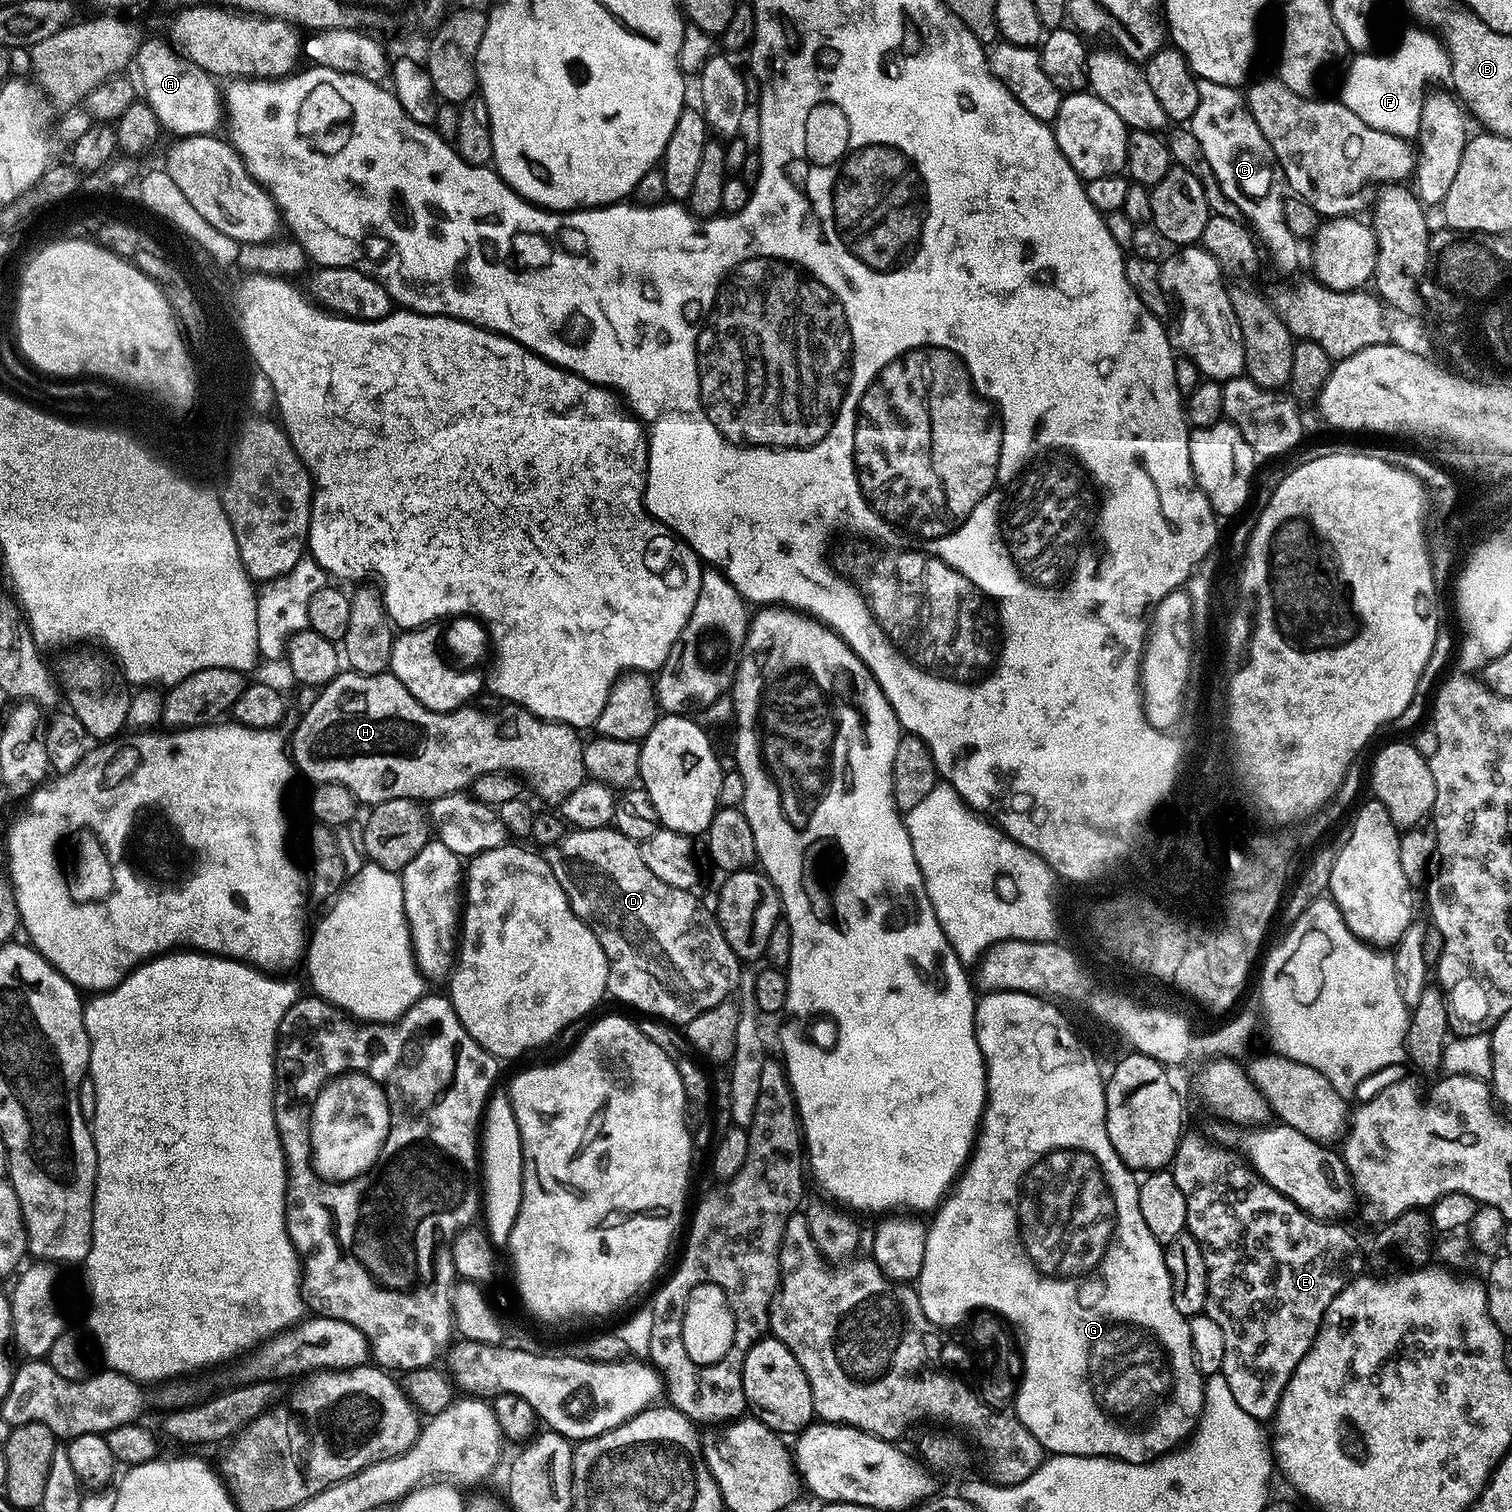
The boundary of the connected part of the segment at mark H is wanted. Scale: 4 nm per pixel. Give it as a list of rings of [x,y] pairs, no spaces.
[[[344,670],[337,674],[336,677],[334,677],[334,679],[332,679],[329,684],[323,685],[323,687],[321,687],[319,691],[315,693],[315,696],[316,701],[314,701],[313,704],[305,710],[304,717],[302,717],[301,720],[297,722],[296,729],[294,729],[292,732],[292,740],[290,736],[290,755],[292,757],[292,763],[294,765],[295,771],[299,773],[299,775],[301,772],[301,774],[304,775],[306,779],[312,780],[311,783],[313,785],[341,784],[342,786],[346,786],[353,794],[356,795],[357,801],[359,801],[361,805],[368,804],[367,806],[375,806],[377,804],[381,804],[382,802],[386,802],[387,800],[393,800],[394,798],[406,798],[407,800],[415,800],[417,802],[431,802],[437,800],[438,798],[442,798],[443,796],[447,796],[449,792],[465,791],[465,789],[467,789],[469,786],[474,785],[476,780],[479,779],[479,777],[482,775],[494,772],[512,774],[518,770],[515,768],[524,768],[525,774],[528,775],[528,778],[526,777],[527,783],[529,784],[530,782],[533,784],[534,787],[536,787],[536,792],[539,795],[539,799],[544,802],[549,796],[562,796],[564,799],[567,799],[567,796],[564,795],[564,792],[566,792],[568,795],[574,794],[574,790],[578,790],[578,786],[582,786],[586,779],[586,773],[584,770],[585,741],[583,739],[580,740],[581,733],[575,728],[571,728],[569,724],[554,724],[551,720],[539,720],[537,716],[535,716],[534,714],[530,714],[528,711],[525,710],[525,708],[513,707],[511,709],[512,713],[510,713],[509,716],[487,716],[486,713],[479,712],[479,710],[476,709],[476,706],[465,706],[463,708],[456,708],[453,712],[435,712],[434,710],[430,710],[426,706],[422,706],[422,702],[418,702],[418,698],[414,698],[410,694],[410,690],[406,690],[406,686],[402,686],[402,682],[398,682],[398,678],[392,675],[391,671],[379,672],[376,676],[363,676],[362,674],[358,674],[357,672],[351,670]]]

